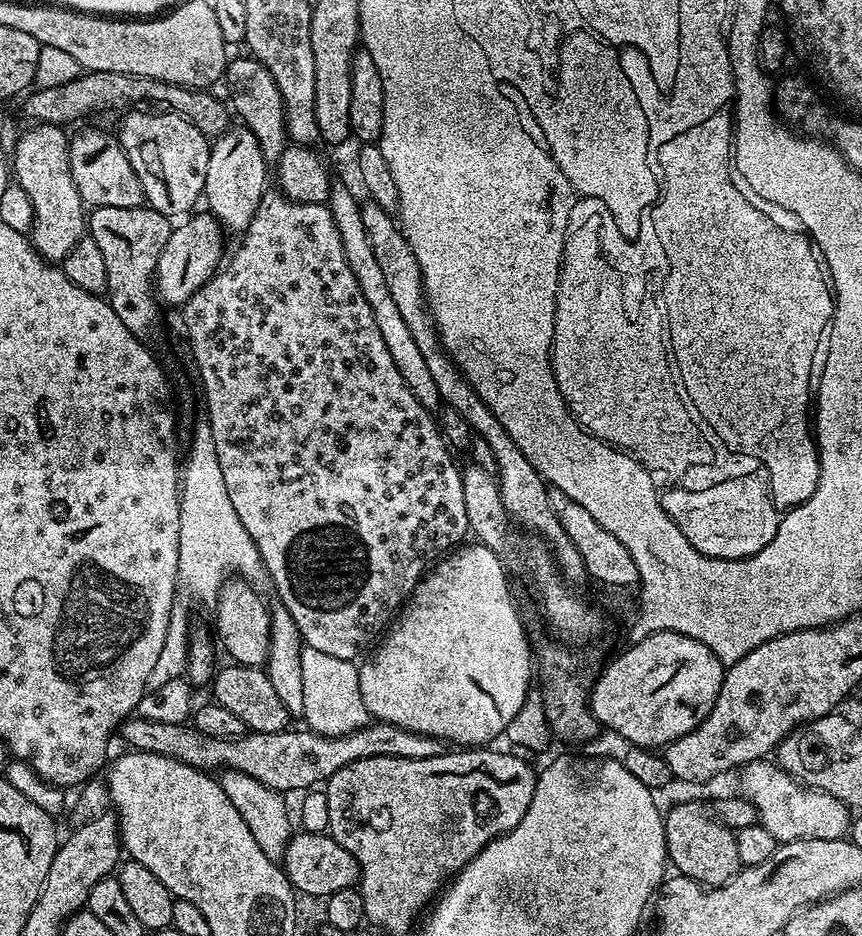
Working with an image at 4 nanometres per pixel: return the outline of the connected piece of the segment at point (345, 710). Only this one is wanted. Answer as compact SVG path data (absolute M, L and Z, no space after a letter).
M307 646L300 649L302 662L303 723L323 736L345 736L369 723L366 702L360 693L360 670L353 661L330 658Z

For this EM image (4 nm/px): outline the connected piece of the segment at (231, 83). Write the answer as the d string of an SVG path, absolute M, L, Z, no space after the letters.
M255 58L247 59L233 59L227 65L226 81L228 80L228 92L232 95L230 108L235 115L236 112L240 115L239 123L251 130L254 138L258 138L258 146L262 146L264 159L275 162L280 159L282 150L290 143L284 121L282 94L278 94L278 86L274 86L274 78L270 78L270 74L263 66Z

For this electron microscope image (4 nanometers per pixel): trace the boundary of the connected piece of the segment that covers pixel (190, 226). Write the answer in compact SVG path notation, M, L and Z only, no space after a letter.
M200 211L181 219L173 227L170 238L166 238L166 246L162 246L156 267L154 291L163 303L165 300L168 304L183 306L210 277L216 275L225 259L225 229L211 212Z

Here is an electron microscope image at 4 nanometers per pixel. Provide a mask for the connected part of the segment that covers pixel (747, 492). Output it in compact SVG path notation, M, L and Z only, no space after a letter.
M758 466L749 472L737 473L719 480L722 481L702 490L664 490L661 493L660 504L682 534L686 535L686 540L703 556L719 560L743 560L752 557L774 540L780 525L781 513L772 500L768 469Z

